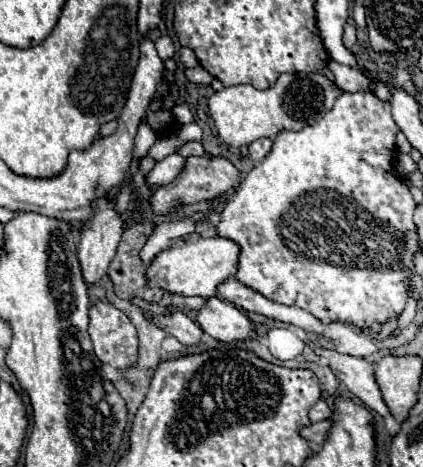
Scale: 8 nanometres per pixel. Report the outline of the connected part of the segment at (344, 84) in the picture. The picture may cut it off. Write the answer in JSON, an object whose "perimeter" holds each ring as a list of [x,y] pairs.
{"perimeter":[[[329,62],[329,68],[335,74],[337,86],[345,92],[373,92],[375,88],[375,84],[367,76],[363,76],[359,70],[353,70],[337,62]]]}

